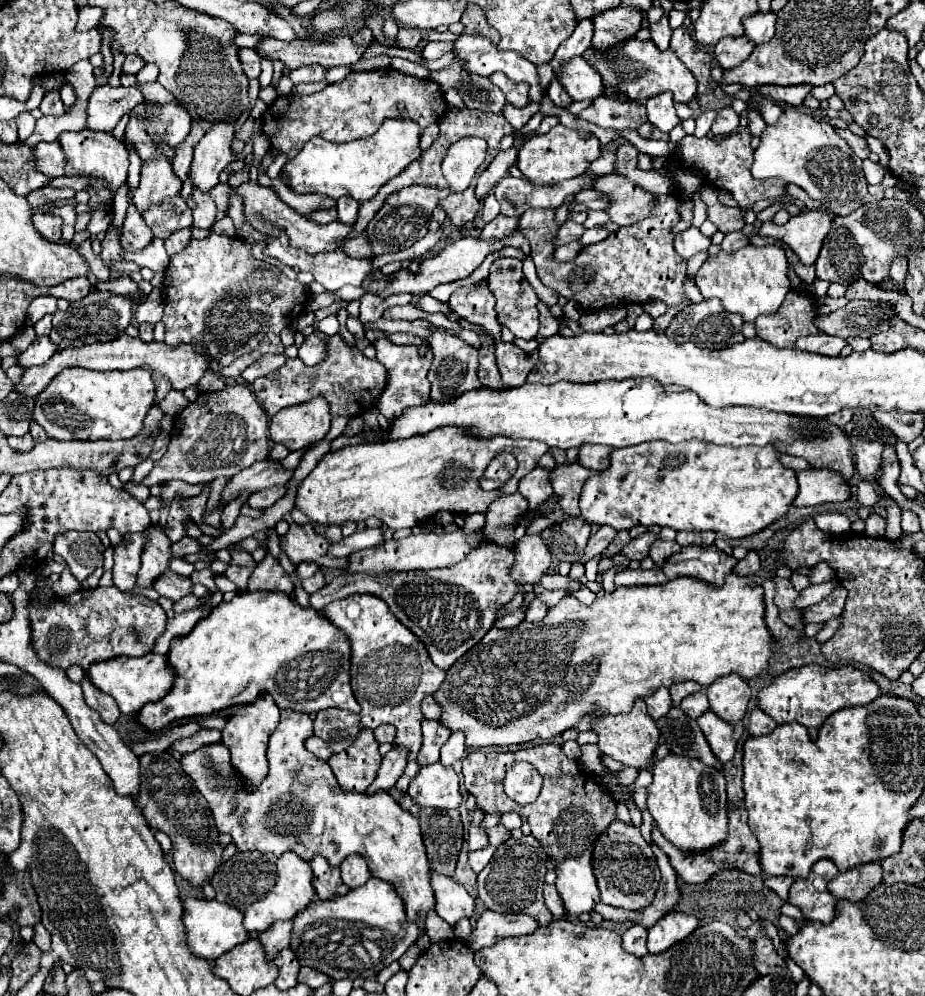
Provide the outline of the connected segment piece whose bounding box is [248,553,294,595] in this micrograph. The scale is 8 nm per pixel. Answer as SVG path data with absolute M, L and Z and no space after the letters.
M266 553L266 557L256 565L250 581L248 581L248 591L282 591L282 593L292 593L294 585L288 577L288 573L280 567L278 559Z

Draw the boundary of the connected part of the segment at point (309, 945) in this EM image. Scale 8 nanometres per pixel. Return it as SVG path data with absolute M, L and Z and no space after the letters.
M370 877L362 887L350 889L344 897L312 901L300 911L294 917L290 949L296 953L300 965L314 967L330 979L374 979L386 965L398 961L420 937L422 929L406 919L406 909L398 893L394 893L394 885Z

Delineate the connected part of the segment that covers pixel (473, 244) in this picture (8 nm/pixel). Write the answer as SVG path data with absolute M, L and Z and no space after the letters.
M514 229L508 237L502 237L502 239L480 239L480 237L462 237L458 239L456 243L444 247L438 255L432 255L432 257L426 257L422 263L420 263L420 269L416 273L412 273L410 269L398 269L394 273L394 283L390 287L386 287L384 291L380 291L378 295L380 297L390 297L394 293L414 293L414 295L420 295L420 293L428 293L432 291L436 285L440 283L450 283L450 281L456 281L456 279L464 279L468 277L474 269L478 269L482 265L482 261L488 257L488 253L494 253L494 251L500 251L502 247L516 247L516 249L522 249L524 255L530 253L530 245L528 241L524 239L524 235Z

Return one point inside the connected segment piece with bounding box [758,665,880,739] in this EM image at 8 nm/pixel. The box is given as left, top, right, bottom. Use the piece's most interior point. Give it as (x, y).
(808, 695)

